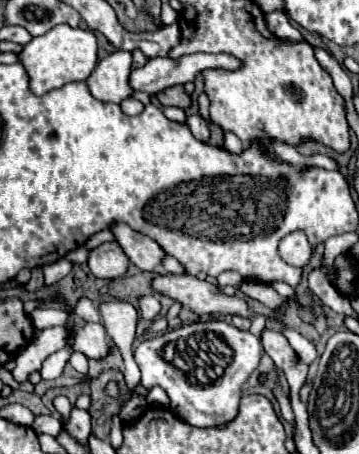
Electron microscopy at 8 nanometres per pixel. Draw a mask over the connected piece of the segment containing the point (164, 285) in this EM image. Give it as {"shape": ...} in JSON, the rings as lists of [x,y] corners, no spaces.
{"shape":[[[159,275],[153,281],[153,289],[173,301],[183,303],[197,315],[241,315],[253,319],[255,313],[237,295],[227,297],[217,285],[201,281],[193,275]]]}

